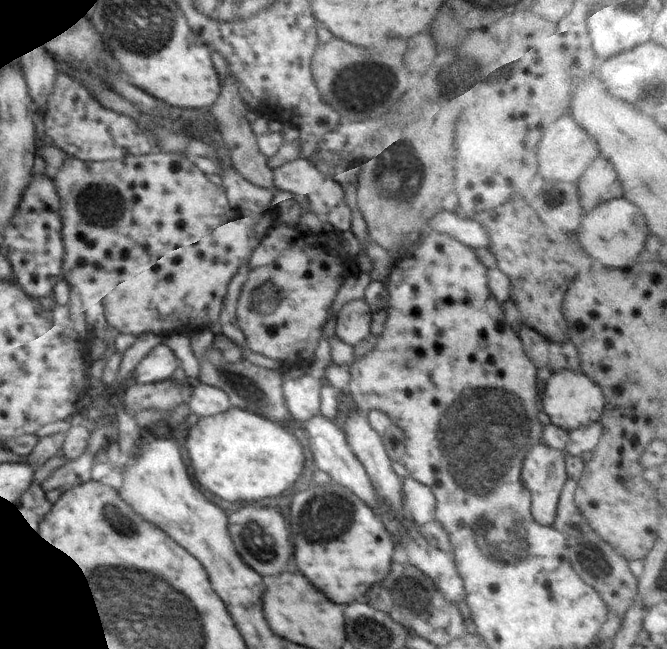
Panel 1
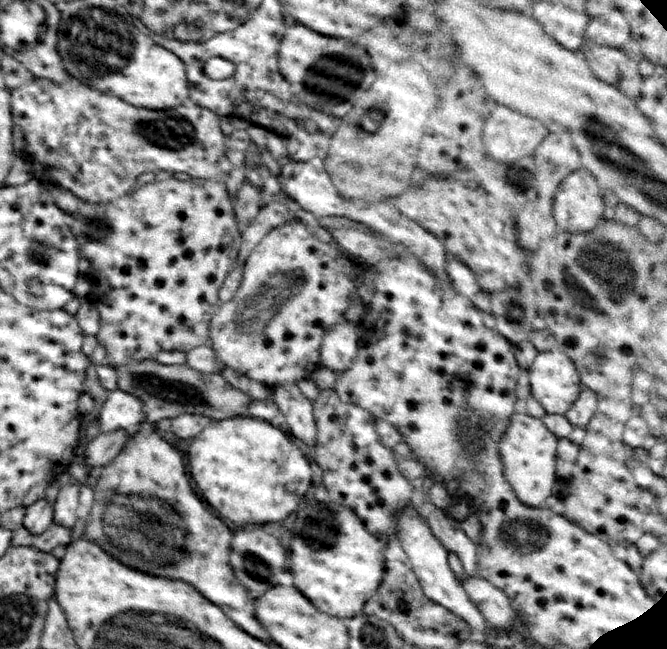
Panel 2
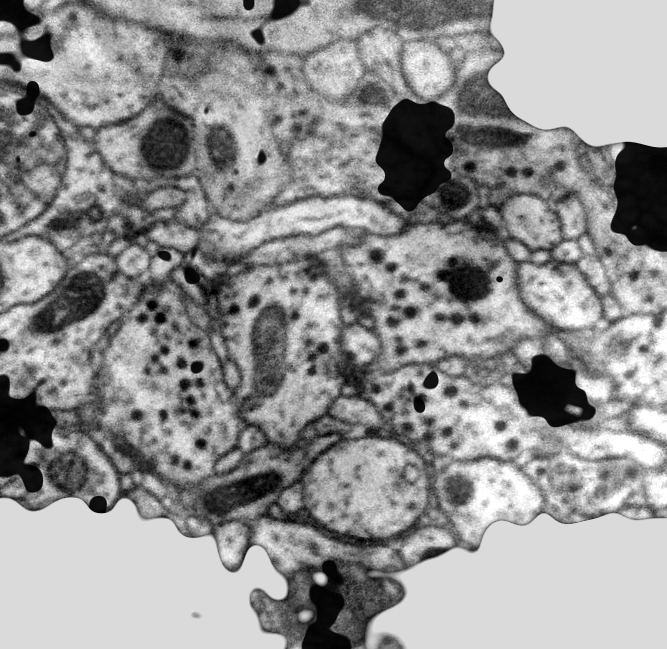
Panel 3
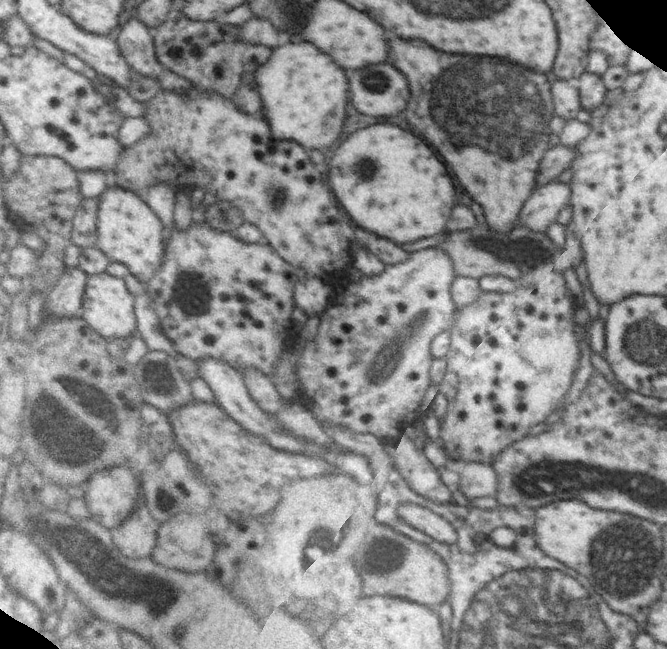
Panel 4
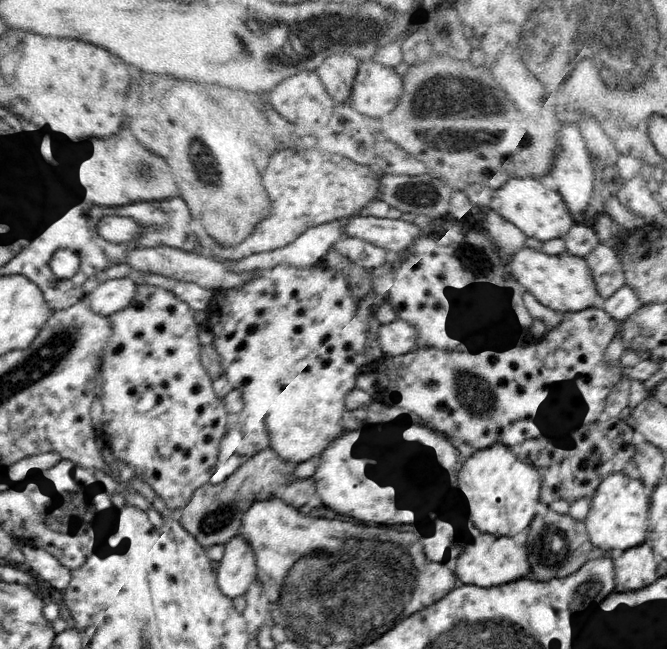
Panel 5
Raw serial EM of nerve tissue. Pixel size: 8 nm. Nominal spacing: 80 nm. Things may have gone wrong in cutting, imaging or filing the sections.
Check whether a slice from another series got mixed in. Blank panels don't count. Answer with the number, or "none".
none

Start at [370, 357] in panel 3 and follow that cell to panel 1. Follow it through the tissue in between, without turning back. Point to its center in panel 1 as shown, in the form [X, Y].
[354, 322]

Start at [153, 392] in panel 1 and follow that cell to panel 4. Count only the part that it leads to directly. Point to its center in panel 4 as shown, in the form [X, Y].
[558, 159]

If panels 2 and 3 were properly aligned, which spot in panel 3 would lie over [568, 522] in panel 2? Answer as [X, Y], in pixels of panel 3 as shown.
[640, 312]

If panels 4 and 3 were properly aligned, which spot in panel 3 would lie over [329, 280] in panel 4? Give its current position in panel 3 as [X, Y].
[361, 372]

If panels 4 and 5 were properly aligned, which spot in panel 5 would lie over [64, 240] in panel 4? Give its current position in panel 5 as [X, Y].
[616, 239]

